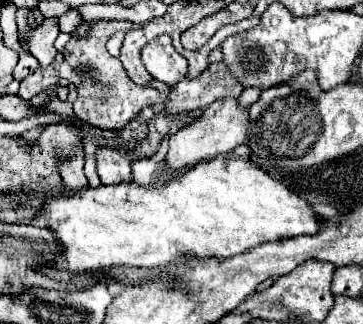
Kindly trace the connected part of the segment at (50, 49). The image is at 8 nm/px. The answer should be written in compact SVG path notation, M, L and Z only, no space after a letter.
M46 18L40 26L32 28L28 34L18 32L18 42L20 44L28 44L28 52L38 58L40 68L48 66L54 56L56 56L56 48L54 48L54 40L58 38L60 28L58 28L58 18Z

